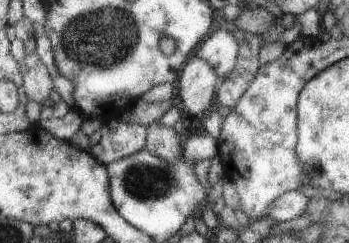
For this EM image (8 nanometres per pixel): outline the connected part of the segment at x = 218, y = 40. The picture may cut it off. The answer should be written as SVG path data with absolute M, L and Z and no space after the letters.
M233 29L215 30L196 49L196 55L213 64L220 79L226 79L235 69L235 60L238 56L238 43Z

